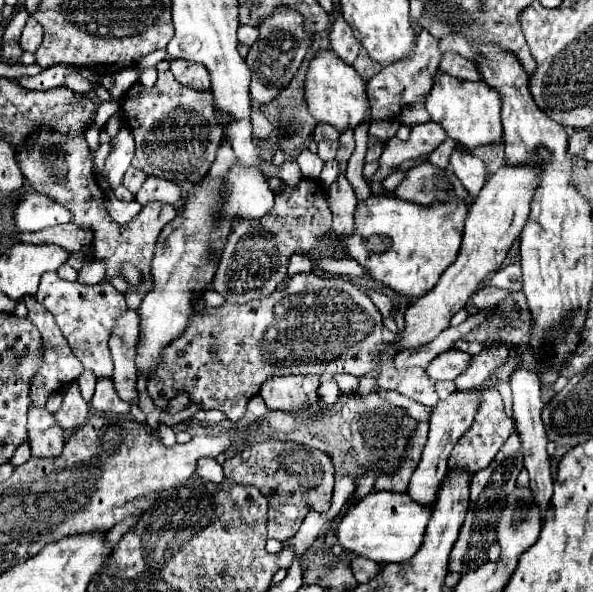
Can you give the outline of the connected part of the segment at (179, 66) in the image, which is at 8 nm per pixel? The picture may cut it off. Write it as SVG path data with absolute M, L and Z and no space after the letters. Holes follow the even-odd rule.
M178 58L178 60L170 62L170 70L172 70L174 78L184 86L190 86L194 90L208 90L210 88L210 74L202 64ZM188 66L190 66L190 70L186 70Z

